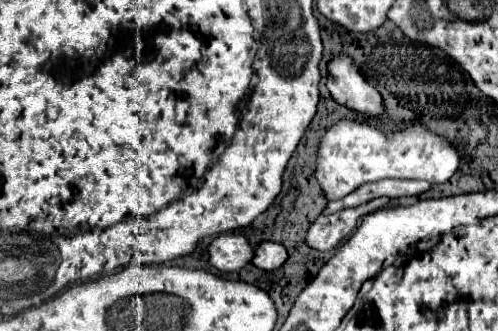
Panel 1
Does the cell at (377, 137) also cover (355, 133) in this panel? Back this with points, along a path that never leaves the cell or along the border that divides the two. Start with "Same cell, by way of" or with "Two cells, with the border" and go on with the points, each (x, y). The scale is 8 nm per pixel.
Same cell, by way of (366, 135)

